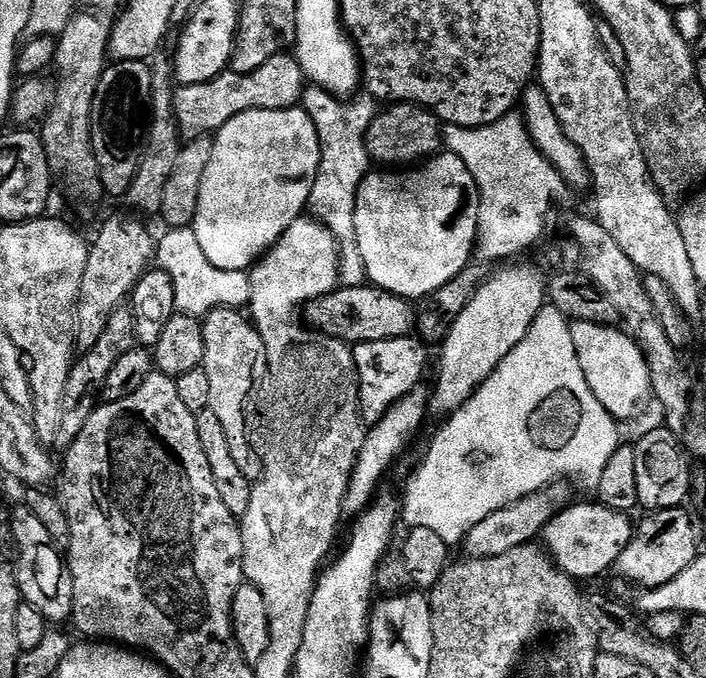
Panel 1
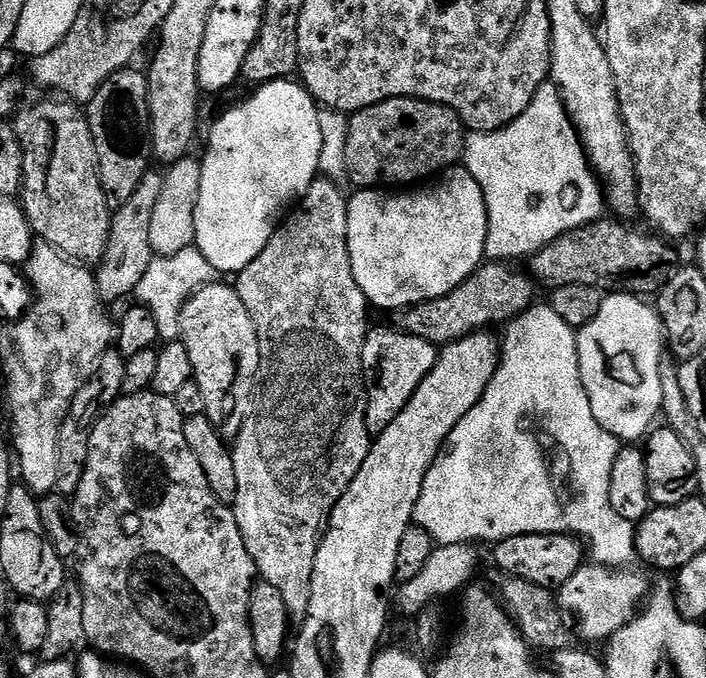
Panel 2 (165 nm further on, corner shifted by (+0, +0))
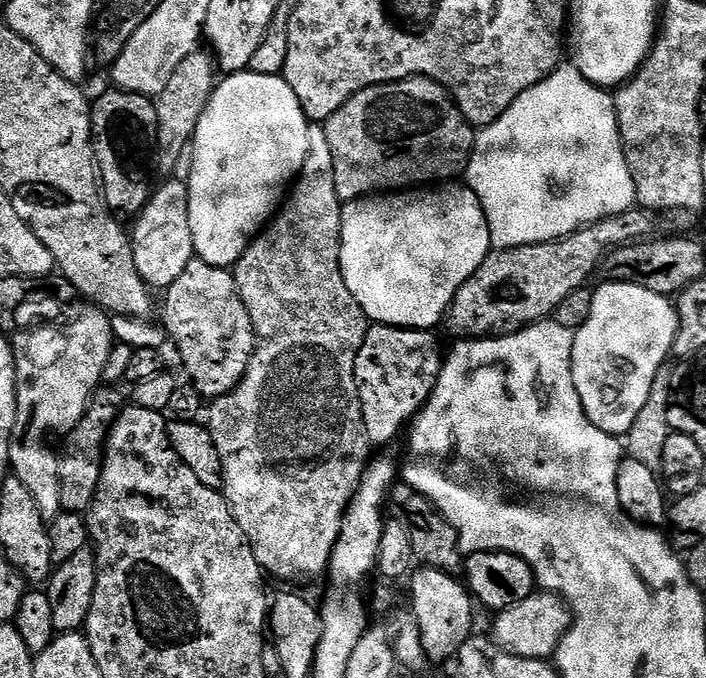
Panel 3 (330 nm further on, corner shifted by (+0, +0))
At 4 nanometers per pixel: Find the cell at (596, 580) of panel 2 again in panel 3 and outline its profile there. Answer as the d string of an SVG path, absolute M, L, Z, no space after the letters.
M537 590L530 594L530 598L522 598L522 602L514 602L514 606L495 613L493 620L496 621L492 624L490 636L499 648L522 658L548 660L555 657L560 640L572 625L572 614L561 596Z

